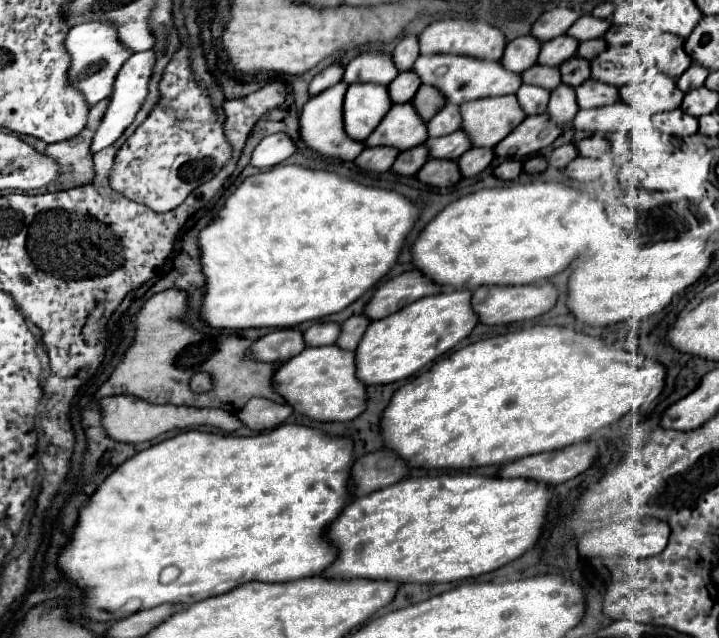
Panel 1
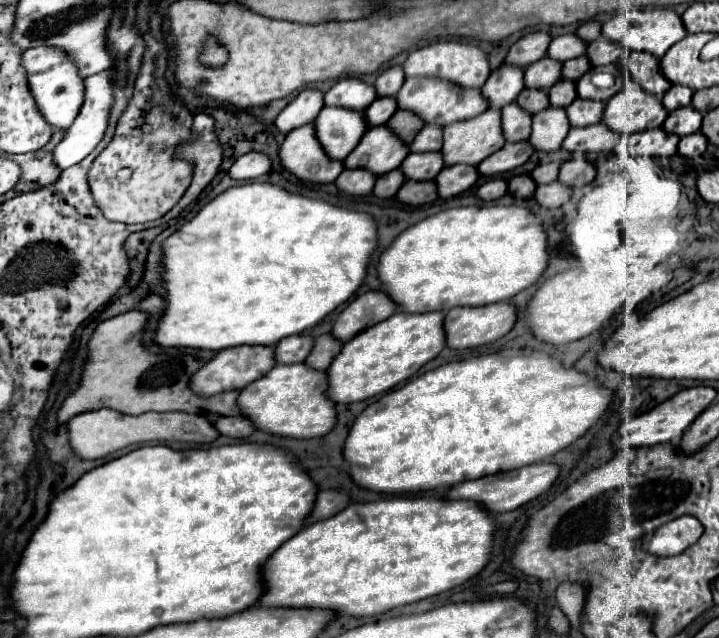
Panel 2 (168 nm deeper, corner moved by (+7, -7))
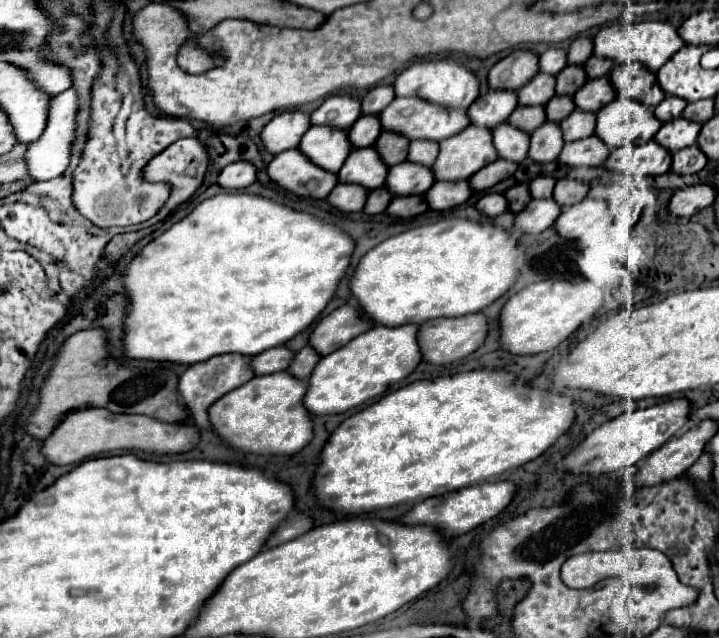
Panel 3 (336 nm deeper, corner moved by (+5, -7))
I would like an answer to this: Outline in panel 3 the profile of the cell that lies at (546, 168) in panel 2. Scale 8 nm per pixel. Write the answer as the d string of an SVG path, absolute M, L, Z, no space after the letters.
M536 178L530 182L530 196L532 200L540 200L540 198L552 198L552 188L554 188L554 180L552 178Z

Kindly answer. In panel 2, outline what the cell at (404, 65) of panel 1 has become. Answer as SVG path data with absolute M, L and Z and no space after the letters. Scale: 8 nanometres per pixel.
M390 66L386 68L374 82L376 86L376 92L378 96L394 96L400 88L402 88L402 82L404 82L404 70L402 66Z

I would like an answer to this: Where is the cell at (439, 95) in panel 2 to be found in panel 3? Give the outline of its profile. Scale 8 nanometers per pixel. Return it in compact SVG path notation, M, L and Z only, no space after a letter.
M394 98L390 106L384 108L380 114L382 130L390 130L396 134L406 136L412 140L434 140L440 142L444 138L450 138L466 128L466 112L446 112L446 108L438 108L436 104L426 104L426 100L414 100L414 98Z

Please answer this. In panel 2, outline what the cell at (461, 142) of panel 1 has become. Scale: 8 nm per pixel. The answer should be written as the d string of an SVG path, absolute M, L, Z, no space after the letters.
M412 152L402 162L400 170L408 180L434 180L444 168L442 152Z

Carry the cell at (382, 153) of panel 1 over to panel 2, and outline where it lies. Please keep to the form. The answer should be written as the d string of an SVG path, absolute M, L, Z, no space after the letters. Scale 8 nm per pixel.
M346 168L338 178L336 178L336 186L344 192L344 194L352 194L352 196L366 196L372 192L376 182L376 176L370 170L364 168Z

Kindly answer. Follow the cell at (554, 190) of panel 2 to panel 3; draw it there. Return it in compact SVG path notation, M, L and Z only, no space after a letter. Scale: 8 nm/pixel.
M552 198L550 200L532 200L522 212L516 214L514 226L526 234L540 234L554 224L558 214L560 214L560 208L558 208L558 204L554 204Z

